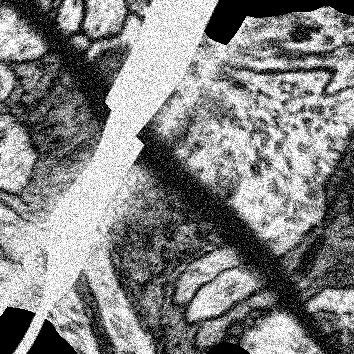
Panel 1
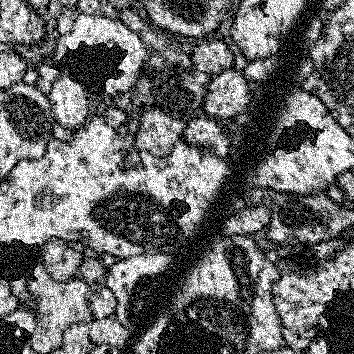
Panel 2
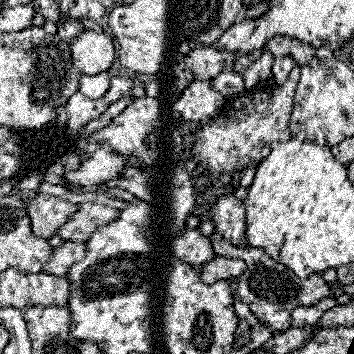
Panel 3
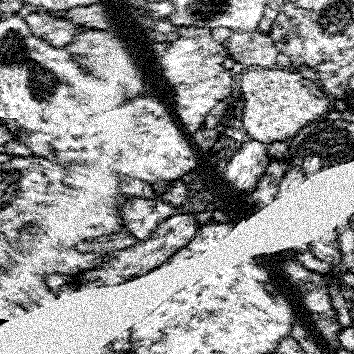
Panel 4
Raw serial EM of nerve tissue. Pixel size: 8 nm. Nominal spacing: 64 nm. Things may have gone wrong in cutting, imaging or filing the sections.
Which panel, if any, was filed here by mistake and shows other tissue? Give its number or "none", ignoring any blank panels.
1

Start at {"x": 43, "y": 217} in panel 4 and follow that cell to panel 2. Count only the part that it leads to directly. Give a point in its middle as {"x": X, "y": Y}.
{"x": 215, "y": 314}

